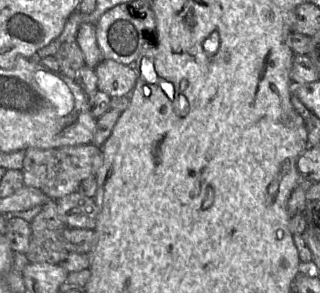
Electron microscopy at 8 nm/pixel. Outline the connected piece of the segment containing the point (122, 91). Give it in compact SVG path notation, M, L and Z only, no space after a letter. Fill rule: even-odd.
M103 59L95 71L98 90L105 92L111 98L130 95L135 87L137 74L133 65Z

